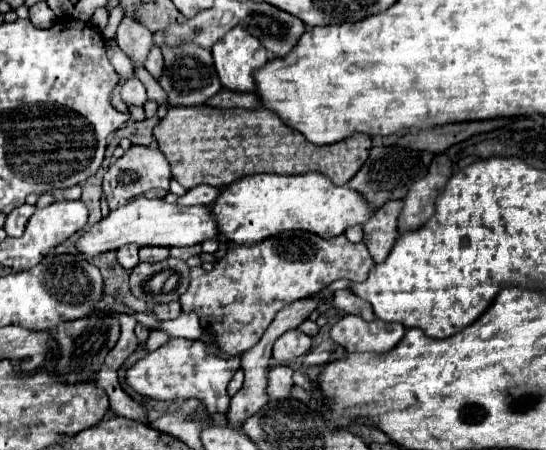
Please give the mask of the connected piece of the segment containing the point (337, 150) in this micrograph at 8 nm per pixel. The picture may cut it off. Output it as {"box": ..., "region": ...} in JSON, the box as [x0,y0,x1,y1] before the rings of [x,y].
{"box":[154,106,372,190],"region":[[[172,106],[156,124],[154,138],[172,166],[172,176],[186,190],[208,184],[224,188],[230,182],[266,172],[266,174],[306,174],[320,172],[336,186],[344,186],[366,162],[372,140],[366,134],[354,134],[330,146],[316,146],[300,132],[288,128],[276,114],[264,108],[256,110],[220,110],[210,106]]]}

